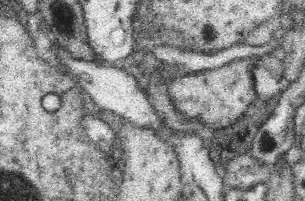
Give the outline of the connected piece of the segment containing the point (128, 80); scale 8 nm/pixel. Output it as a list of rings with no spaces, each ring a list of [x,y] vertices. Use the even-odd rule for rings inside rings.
[[[59,50],[63,61],[68,64],[70,74],[79,78],[79,83],[84,91],[90,94],[91,99],[97,104],[97,110],[112,111],[116,117],[122,117],[142,127],[148,123],[159,123],[158,116],[152,112],[152,106],[140,89],[134,76],[129,75],[119,64],[95,64],[70,58],[66,52]]]

